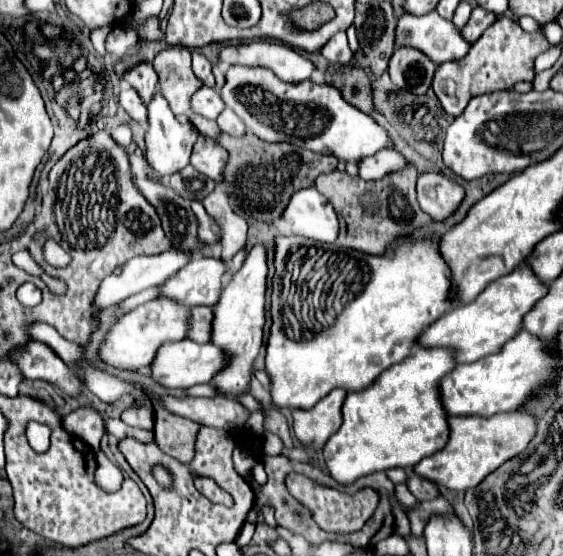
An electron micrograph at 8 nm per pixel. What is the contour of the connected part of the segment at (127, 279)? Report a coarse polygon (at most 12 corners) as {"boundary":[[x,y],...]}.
{"boundary":[[177,249],[133,257],[103,279],[95,309],[161,285],[189,255]]}

